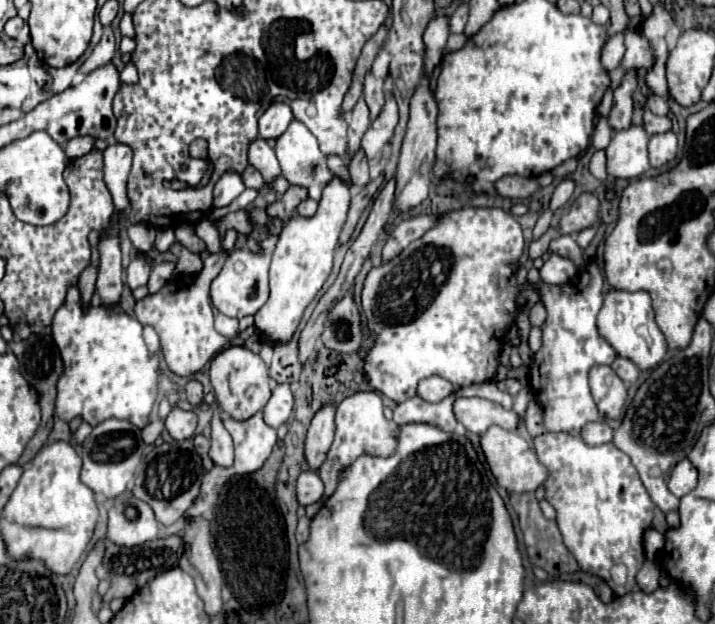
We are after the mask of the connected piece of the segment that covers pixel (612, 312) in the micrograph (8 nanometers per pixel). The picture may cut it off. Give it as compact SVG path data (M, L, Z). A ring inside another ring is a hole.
M610 290L604 296L604 306L598 312L596 328L604 340L616 350L618 356L632 360L640 370L650 370L658 366L664 356L668 354L668 344L664 334L654 322L654 308L652 298L648 292L624 292L624 290Z

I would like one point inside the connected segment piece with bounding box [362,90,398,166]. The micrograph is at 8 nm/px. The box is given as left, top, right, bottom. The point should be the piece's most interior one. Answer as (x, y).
(380, 131)

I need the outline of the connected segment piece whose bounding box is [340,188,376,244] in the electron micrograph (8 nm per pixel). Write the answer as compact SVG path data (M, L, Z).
M362 188L362 190L356 190L356 192L354 192L352 204L350 204L350 210L348 210L348 220L346 220L346 224L344 224L342 232L340 232L340 244L346 244L346 242L350 240L352 232L354 232L354 228L356 228L356 222L358 222L358 218L362 216L364 208L368 206L368 202L372 200L374 192L376 192L376 190L370 190L370 188Z

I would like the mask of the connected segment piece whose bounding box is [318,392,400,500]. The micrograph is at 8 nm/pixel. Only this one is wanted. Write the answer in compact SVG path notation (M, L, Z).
M356 392L348 398L344 398L338 406L336 406L336 436L334 442L328 450L328 456L324 460L324 464L320 466L320 476L322 482L326 486L322 500L330 498L332 492L336 490L338 482L340 482L340 474L362 454L370 454L370 456L392 456L392 452L396 450L398 444L398 436L400 436L400 426L386 420L384 418L384 404L382 404L382 396L378 392Z

